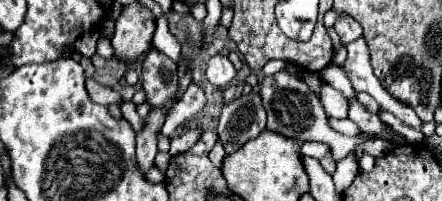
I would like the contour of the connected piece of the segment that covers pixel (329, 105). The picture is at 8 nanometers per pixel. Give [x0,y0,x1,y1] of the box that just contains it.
[319,80,349,118]

